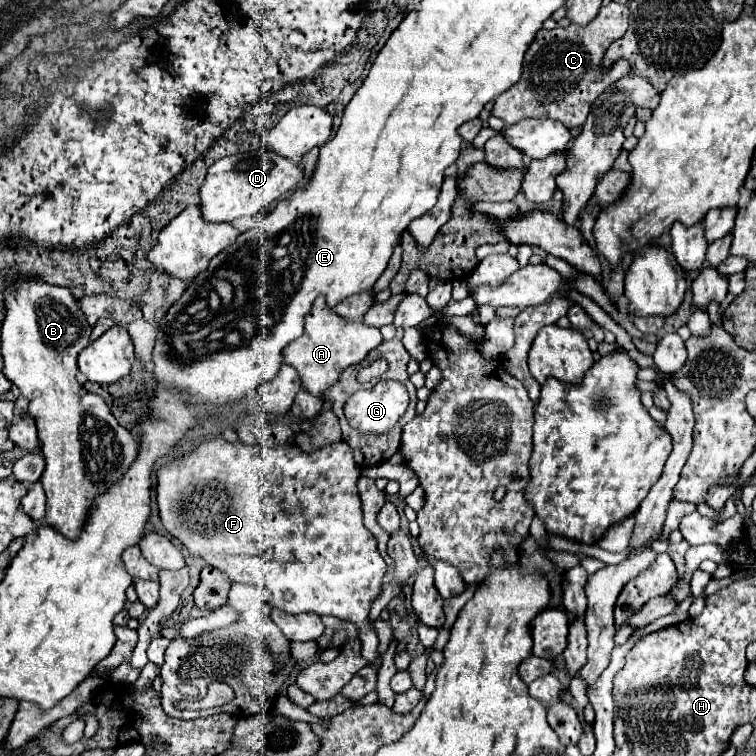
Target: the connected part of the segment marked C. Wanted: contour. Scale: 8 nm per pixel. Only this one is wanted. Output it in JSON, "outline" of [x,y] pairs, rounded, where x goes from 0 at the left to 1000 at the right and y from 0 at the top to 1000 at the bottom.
{"outline":[[[817,3],[796,8],[791,21],[775,34],[754,32],[749,37],[738,34],[733,40],[717,37],[696,69],[693,98],[688,108],[656,130],[651,151],[667,159],[669,167],[683,164],[693,156],[730,156],[743,161],[749,169],[770,167],[783,143],[783,135],[804,114],[810,114],[823,101],[831,101],[836,95],[833,85],[820,79],[804,98],[799,98],[791,106],[794,98],[791,85],[802,63],[812,53],[817,53],[828,42],[828,37],[831,37],[831,8],[823,8]]]}

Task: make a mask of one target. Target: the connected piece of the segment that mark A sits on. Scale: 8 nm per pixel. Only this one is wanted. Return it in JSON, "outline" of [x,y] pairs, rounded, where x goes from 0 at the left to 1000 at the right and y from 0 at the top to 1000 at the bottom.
{"outline":[[[421,392],[405,418],[402,442],[376,460],[376,479],[394,489],[402,516],[415,524],[426,524],[429,516],[447,505],[452,489],[476,481],[500,455],[505,455],[505,442],[500,434],[481,429],[481,423],[450,423],[450,418],[431,402],[431,397]]]}

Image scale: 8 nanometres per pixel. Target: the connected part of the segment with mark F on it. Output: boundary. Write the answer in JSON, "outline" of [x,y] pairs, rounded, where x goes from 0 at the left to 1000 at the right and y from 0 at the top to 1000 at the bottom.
{"outline":[[[280,579],[209,622],[209,683],[217,701],[235,712],[257,735],[294,754],[307,770],[347,778],[362,804],[384,812],[437,812],[466,823],[479,849],[479,869],[492,878],[500,844],[487,810],[503,783],[511,743],[497,725],[497,712],[479,693],[479,667],[471,648],[476,622],[458,585],[439,585],[415,598],[399,598],[392,587],[336,590]]]}

